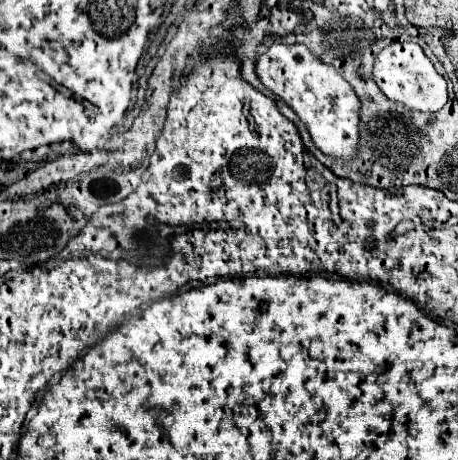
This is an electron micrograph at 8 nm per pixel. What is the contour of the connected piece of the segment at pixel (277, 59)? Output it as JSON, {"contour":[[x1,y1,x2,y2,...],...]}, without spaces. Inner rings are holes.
{"contour":[[273,44,257,60,257,76,271,92,283,98,301,120,305,120,315,146,321,152,341,158,343,162,355,158,359,148,359,98,333,66,323,64,303,44]]}

